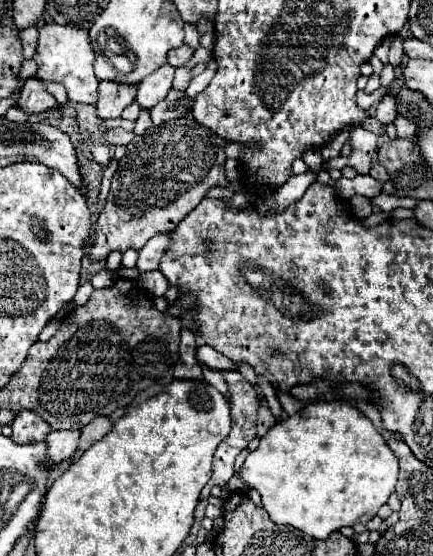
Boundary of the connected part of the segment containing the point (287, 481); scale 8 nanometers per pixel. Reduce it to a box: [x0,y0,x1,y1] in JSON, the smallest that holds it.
[239,401,397,539]

